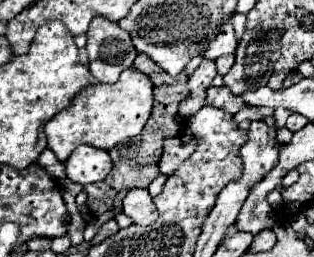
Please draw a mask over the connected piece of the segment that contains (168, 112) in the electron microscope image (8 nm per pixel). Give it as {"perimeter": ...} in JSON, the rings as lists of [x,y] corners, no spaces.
{"perimeter":[[[137,54],[133,68],[147,74],[153,82],[153,94],[155,94],[153,114],[151,114],[149,122],[145,124],[143,132],[139,136],[133,136],[131,140],[121,142],[121,144],[117,144],[115,148],[109,150],[109,154],[115,162],[115,168],[111,170],[111,174],[103,182],[97,182],[97,184],[91,184],[91,186],[83,188],[83,192],[87,192],[87,208],[93,216],[99,216],[99,214],[111,210],[115,196],[123,188],[147,188],[159,174],[159,158],[163,154],[165,138],[177,136],[179,130],[181,130],[179,124],[175,122],[175,114],[177,114],[179,102],[189,94],[187,86],[185,86],[187,84],[187,74],[181,72],[179,76],[169,76],[167,72],[163,72],[159,68],[159,64],[155,64],[149,56],[143,56],[143,54]]]}

